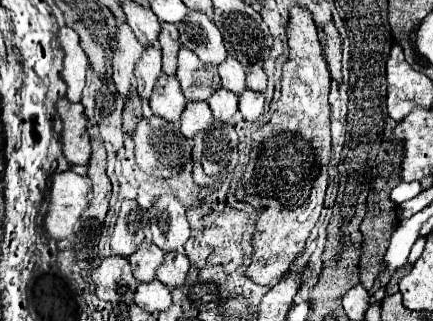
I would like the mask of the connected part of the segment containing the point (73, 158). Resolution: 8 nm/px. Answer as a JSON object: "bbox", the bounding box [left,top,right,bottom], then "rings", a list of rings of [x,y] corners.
{"bbox":[56,98,90,164],"rings":[[[60,98],[56,102],[56,110],[62,118],[62,152],[70,164],[88,164],[90,160],[90,138],[86,134],[86,116],[84,106],[72,104],[68,98]]]}

